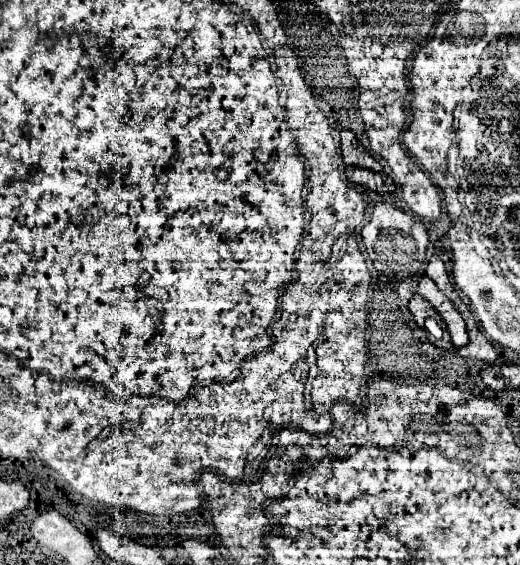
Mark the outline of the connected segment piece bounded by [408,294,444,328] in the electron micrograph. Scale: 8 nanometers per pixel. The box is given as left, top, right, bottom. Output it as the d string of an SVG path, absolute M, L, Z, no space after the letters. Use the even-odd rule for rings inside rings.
M414 294L414 296L412 296L412 300L410 300L408 308L410 308L410 312L412 312L414 320L418 322L418 326L424 326L426 316L434 316L434 318L438 320L438 324L444 328L444 322L440 320L440 316L438 316L438 312L434 310L434 306L432 306L428 300L424 300L420 294Z

